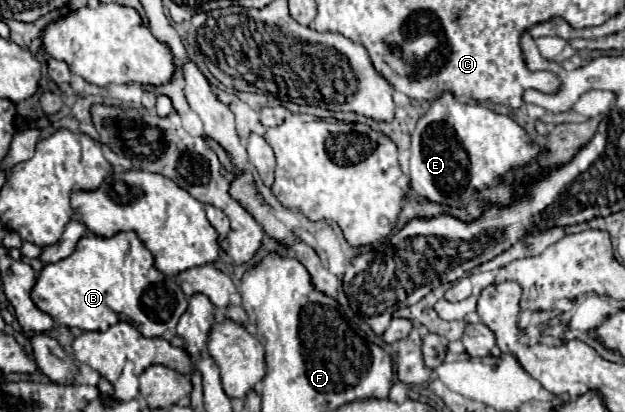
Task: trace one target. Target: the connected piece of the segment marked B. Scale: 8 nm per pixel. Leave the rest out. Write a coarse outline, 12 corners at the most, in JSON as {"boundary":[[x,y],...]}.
{"boundary":[[88,233],[42,267],[58,325],[176,329],[182,289],[136,233]]}

